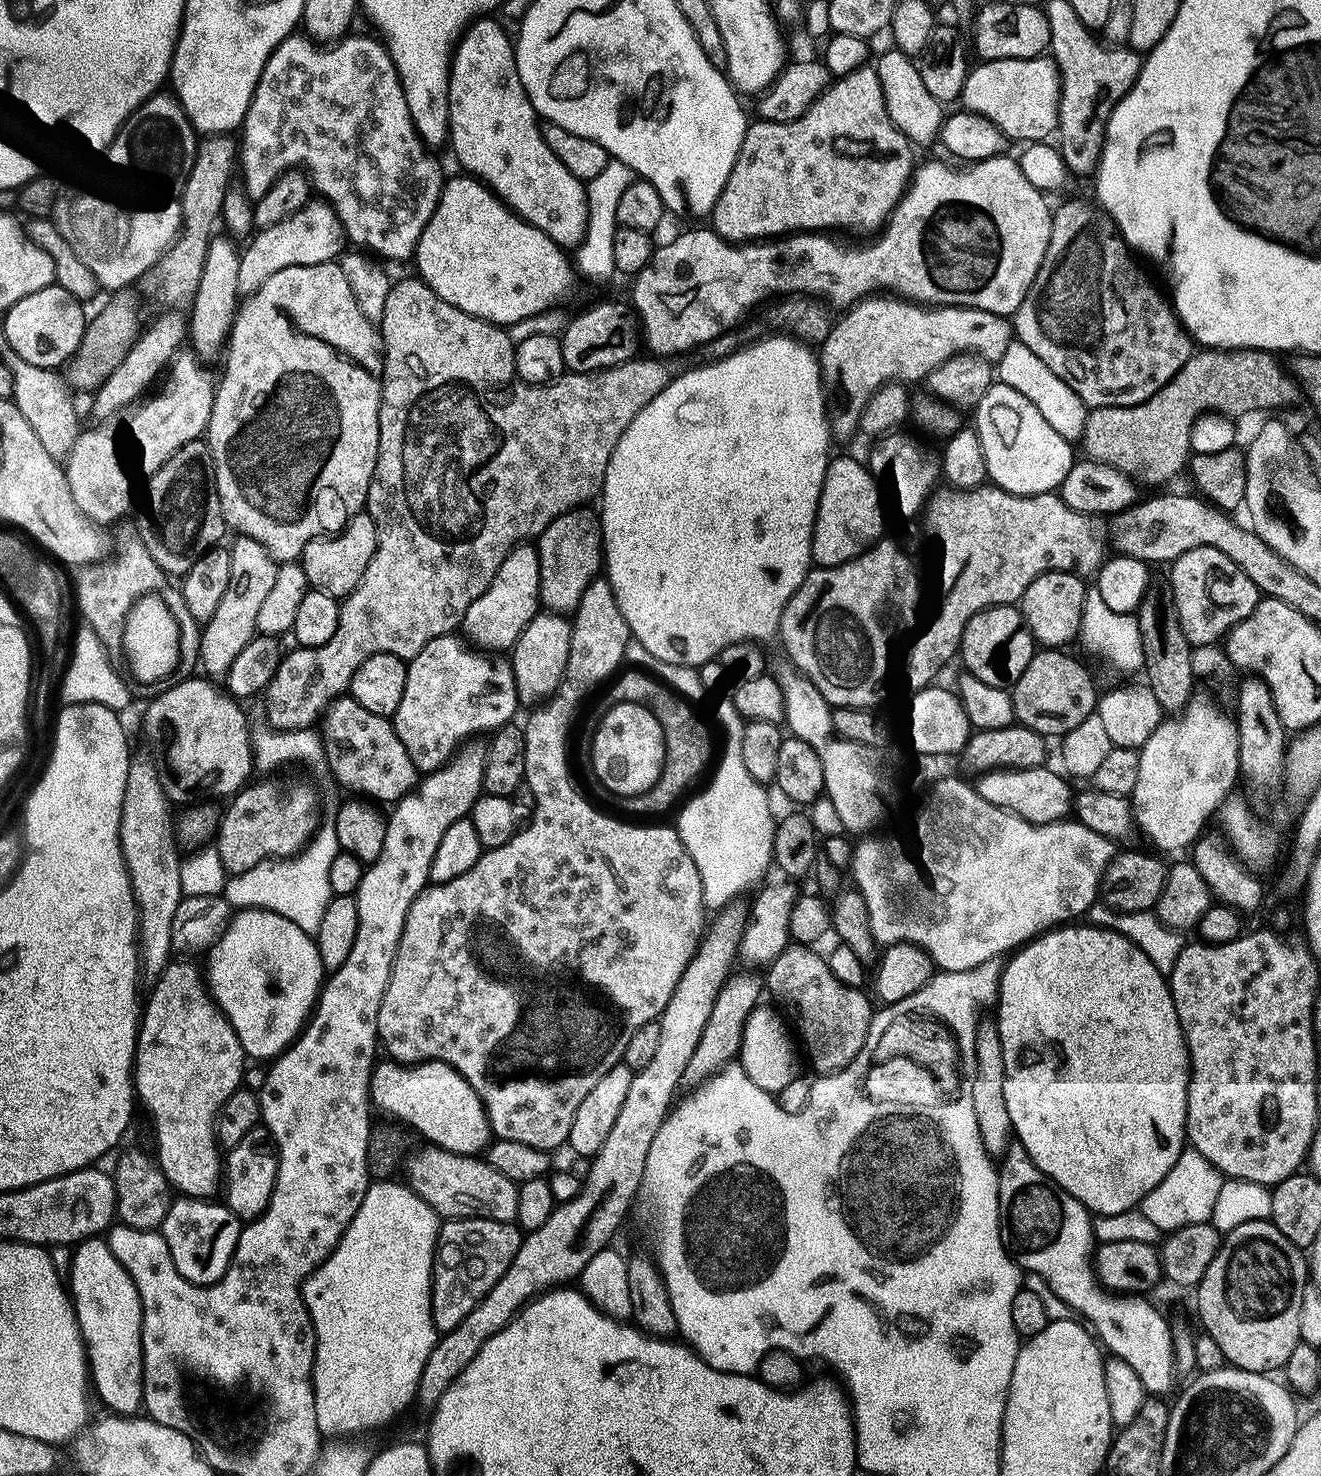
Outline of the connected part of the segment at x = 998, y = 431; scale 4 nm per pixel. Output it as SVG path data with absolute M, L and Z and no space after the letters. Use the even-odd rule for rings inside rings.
M994 382L976 405L974 415L978 442L982 442L982 458L986 458L988 480L995 487L1023 496L1059 489L1074 463L1073 445L1064 440L1042 414L1038 414L1034 402L1022 398L1018 390Z

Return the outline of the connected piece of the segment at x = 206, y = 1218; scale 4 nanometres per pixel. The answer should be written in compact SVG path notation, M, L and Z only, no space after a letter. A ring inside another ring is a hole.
M181 1195L176 1199L169 1203L162 1225L162 1238L168 1247L168 1259L173 1265L186 1264L181 1266L180 1270L184 1276L194 1278L193 1285L211 1286L223 1278L236 1254L235 1241L220 1241L228 1236L224 1231L222 1220L225 1209L223 1207L220 1209L218 1205L212 1204L216 1202L208 1198Z

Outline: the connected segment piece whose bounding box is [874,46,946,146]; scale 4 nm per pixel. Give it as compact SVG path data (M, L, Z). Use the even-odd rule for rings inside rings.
M889 48L889 52L882 53L880 61L875 61L874 64L882 82L882 98L886 98L886 114L890 114L890 122L894 122L894 126L898 126L900 133L911 140L913 145L920 146L930 143L931 140L935 141L944 125L945 109L938 102L938 98L932 97L930 90L926 90L919 63L899 48Z

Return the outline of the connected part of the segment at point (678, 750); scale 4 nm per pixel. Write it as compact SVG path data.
M639 666L625 667L607 685L607 688L607 703L609 705L625 704L626 702L641 704L650 710L650 714L654 714L654 718L658 718L658 726L662 726L664 765L662 766L662 774L658 774L658 782L654 782L654 786L650 786L650 790L646 790L642 794L623 797L622 800L625 810L636 815L633 817L660 818L663 812L670 811L672 807L675 809L693 791L692 783L704 771L706 771L705 773L709 771L714 760L714 752L712 756L712 732L708 729L707 722L692 709L695 707L683 696L669 688L667 684L657 679L651 671Z

